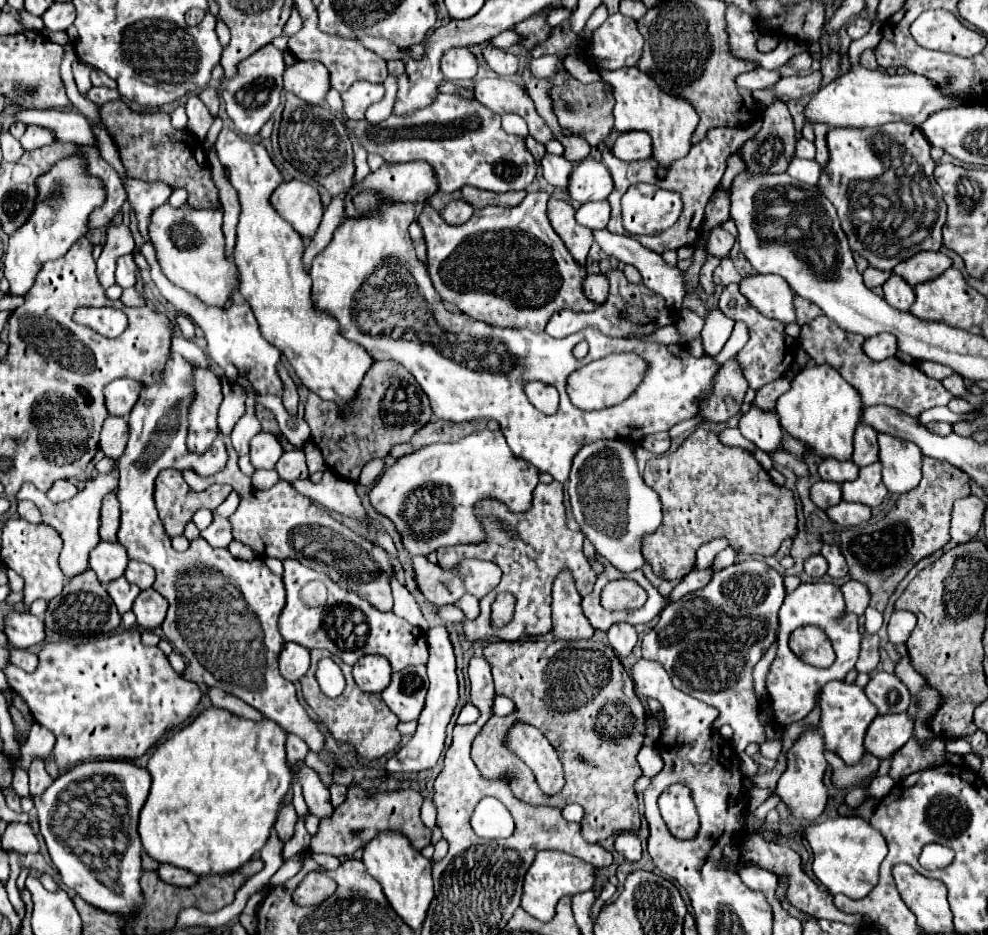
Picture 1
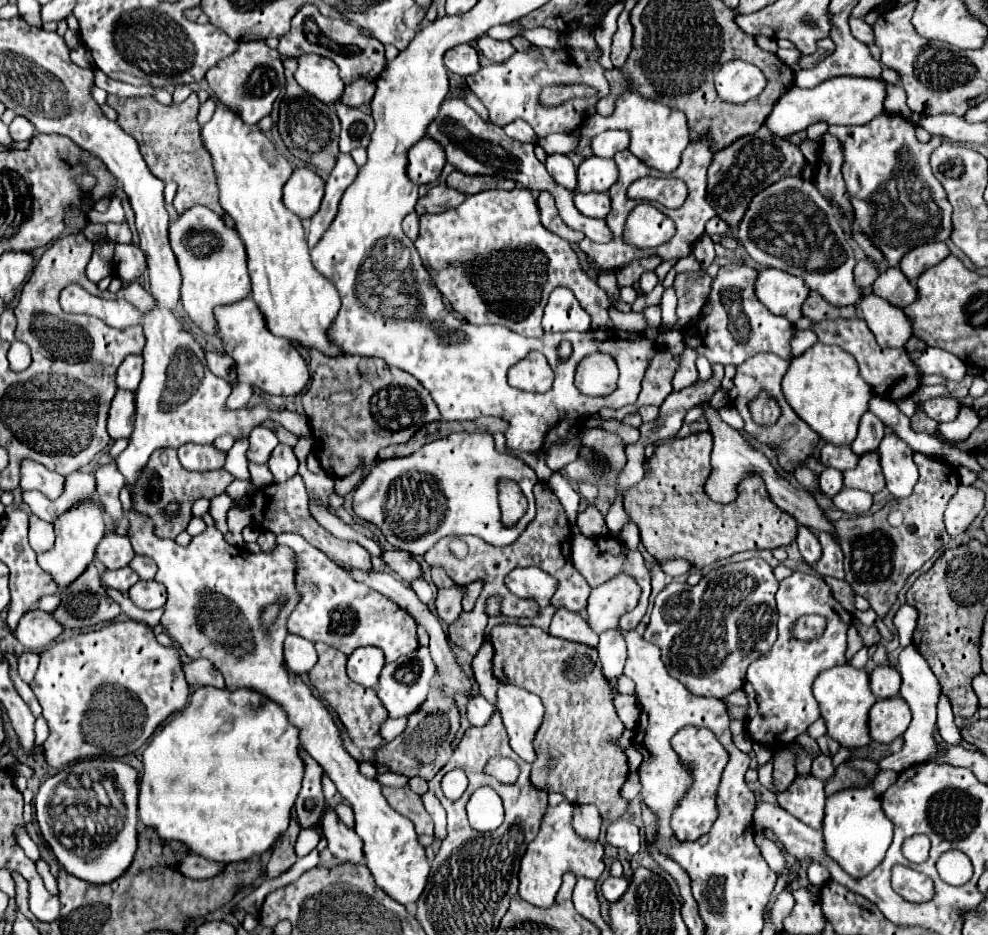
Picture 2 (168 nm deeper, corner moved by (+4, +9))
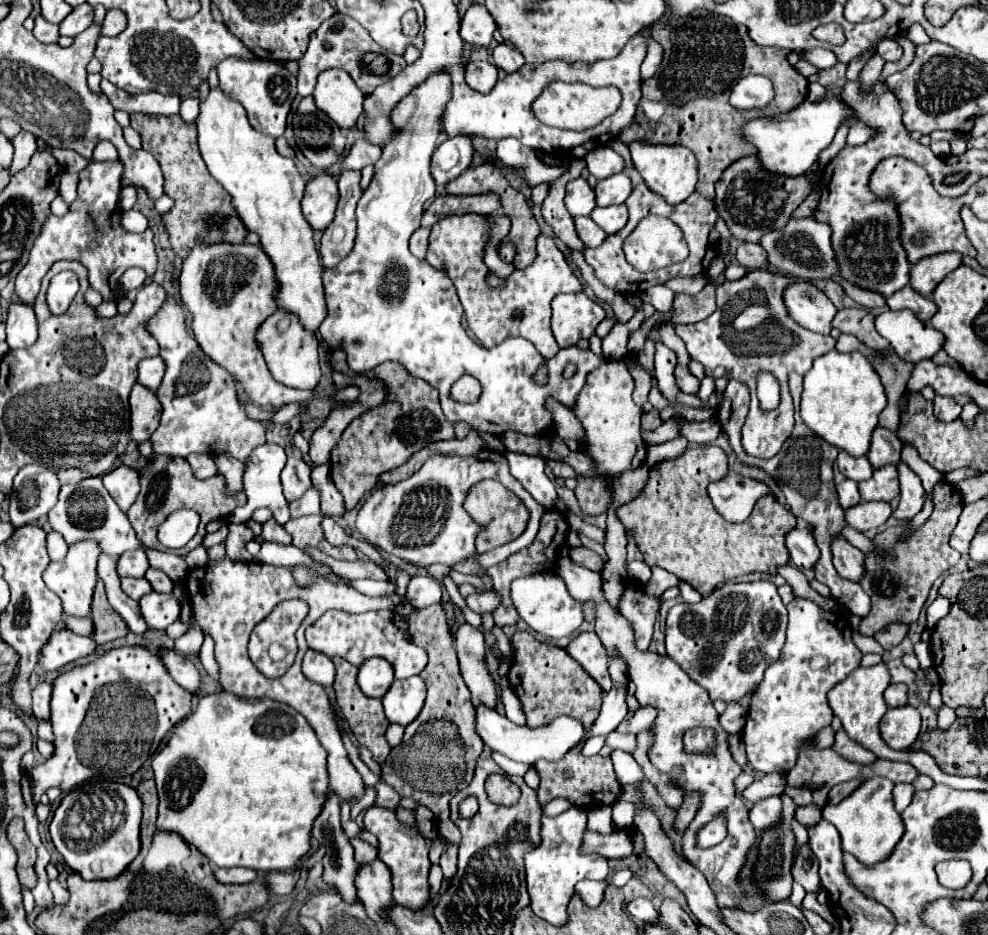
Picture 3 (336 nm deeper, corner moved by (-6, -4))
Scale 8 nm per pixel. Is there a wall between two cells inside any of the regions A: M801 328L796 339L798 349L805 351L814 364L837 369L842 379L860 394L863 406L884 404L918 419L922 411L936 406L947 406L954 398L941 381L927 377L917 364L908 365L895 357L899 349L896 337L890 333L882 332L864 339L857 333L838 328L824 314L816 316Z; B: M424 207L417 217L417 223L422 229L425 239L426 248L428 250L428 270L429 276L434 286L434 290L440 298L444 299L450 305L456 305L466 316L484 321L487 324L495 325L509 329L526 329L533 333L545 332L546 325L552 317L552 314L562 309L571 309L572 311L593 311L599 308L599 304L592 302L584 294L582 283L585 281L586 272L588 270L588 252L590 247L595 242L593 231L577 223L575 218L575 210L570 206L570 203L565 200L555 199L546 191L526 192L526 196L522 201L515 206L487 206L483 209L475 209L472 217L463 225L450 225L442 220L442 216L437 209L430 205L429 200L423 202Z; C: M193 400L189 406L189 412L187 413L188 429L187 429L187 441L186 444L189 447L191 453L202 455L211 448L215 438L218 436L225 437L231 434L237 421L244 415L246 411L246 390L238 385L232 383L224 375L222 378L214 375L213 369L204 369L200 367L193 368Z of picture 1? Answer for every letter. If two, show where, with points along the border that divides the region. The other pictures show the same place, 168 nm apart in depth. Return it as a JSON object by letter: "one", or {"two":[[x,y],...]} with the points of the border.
{"A":{"two":[[864,339],[861,342],[861,350],[870,358],[878,361],[892,355],[894,356]]},"B":{"two":[[550,196],[546,204],[546,214],[553,230],[569,254],[579,264],[587,267]]},"C":{"two":[[221,378],[222,399],[217,412],[217,424],[221,435]]}}

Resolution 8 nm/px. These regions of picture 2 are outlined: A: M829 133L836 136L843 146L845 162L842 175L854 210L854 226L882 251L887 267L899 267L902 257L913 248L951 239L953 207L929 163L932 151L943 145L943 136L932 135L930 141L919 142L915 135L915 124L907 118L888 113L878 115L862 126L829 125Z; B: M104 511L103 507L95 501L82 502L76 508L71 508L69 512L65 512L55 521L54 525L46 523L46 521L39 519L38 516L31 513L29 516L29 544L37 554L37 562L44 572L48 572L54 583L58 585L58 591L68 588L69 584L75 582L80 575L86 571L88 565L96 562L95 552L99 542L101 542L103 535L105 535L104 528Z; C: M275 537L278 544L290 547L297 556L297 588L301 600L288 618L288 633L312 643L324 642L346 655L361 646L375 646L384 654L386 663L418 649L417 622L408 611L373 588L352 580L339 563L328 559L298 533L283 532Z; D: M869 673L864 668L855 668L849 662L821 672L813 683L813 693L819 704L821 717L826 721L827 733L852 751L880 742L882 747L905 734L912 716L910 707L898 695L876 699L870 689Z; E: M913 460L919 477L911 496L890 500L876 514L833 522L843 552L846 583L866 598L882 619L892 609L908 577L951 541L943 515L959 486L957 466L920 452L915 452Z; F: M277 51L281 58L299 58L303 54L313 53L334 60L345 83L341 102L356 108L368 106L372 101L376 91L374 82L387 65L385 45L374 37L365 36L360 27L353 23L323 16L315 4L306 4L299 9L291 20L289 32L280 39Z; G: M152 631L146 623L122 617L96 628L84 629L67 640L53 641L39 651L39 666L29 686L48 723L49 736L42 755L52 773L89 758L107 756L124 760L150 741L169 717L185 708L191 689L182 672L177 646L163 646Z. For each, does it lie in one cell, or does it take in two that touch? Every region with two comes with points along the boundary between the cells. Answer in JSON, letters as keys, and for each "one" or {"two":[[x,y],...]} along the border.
{"A":"one","B":{"two":[[53,525],[53,546],[37,555]]},"C":"one","D":{"two":[[877,699],[868,710],[867,721],[868,732],[874,743]]},"E":"one","F":{"two":[[373,82],[368,78],[358,78],[345,85]]},"G":"one"}

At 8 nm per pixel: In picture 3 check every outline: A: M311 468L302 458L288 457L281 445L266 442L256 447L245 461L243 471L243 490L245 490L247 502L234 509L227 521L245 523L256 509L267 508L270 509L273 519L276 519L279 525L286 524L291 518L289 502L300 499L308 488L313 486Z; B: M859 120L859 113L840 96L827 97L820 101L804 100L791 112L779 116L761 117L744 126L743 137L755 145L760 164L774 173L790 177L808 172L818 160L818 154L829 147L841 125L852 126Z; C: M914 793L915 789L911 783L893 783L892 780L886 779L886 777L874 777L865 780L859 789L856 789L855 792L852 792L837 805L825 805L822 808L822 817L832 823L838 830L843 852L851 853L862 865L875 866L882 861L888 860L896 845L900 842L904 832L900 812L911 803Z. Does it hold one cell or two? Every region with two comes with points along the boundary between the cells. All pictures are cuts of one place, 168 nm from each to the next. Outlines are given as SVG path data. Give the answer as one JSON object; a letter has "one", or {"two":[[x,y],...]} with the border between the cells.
{"A":{"two":[[288,457],[280,471],[280,484],[283,496],[289,501]]},"B":"one","C":{"two":[[895,783],[892,789],[892,802],[893,807],[899,813]]}}

